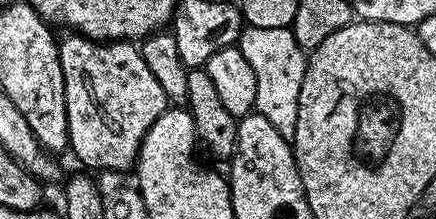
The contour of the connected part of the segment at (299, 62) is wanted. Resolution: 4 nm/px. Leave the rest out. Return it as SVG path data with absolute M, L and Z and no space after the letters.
M245 25L240 33L238 45L242 56L246 56L246 61L250 63L250 68L254 68L254 80L258 80L255 113L266 116L266 120L270 120L270 124L278 128L280 135L291 140L298 124L298 96L302 92L302 80L308 67L306 50L298 44L289 28L254 28L250 25Z

